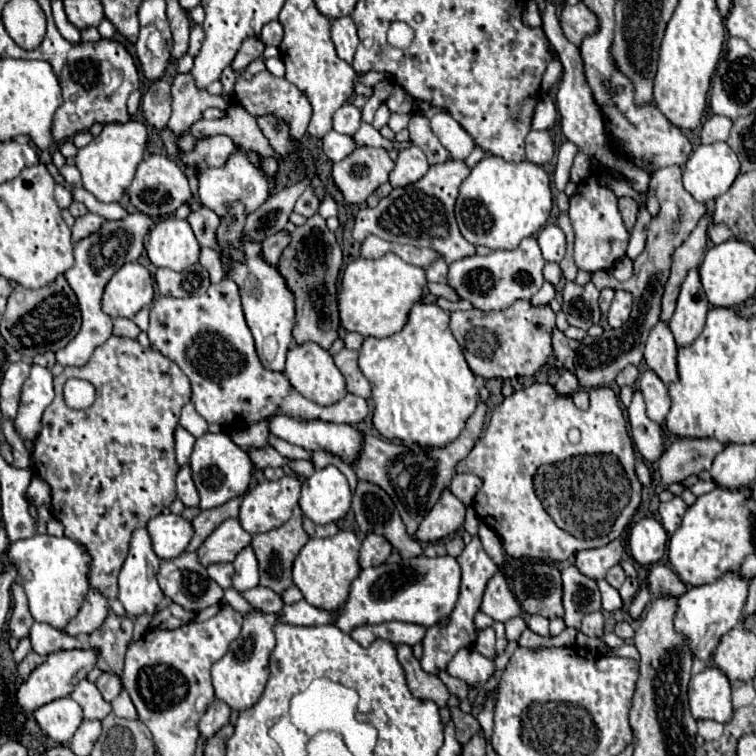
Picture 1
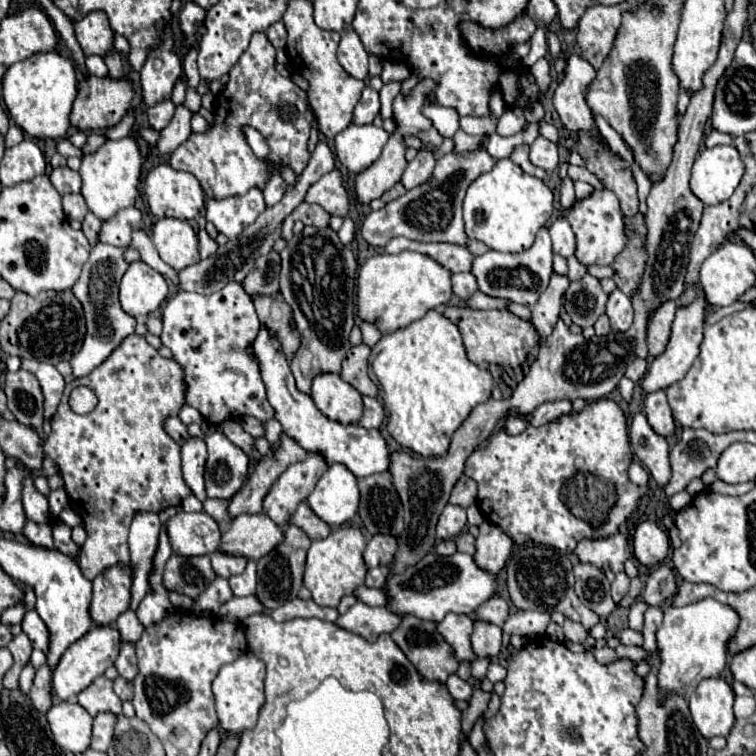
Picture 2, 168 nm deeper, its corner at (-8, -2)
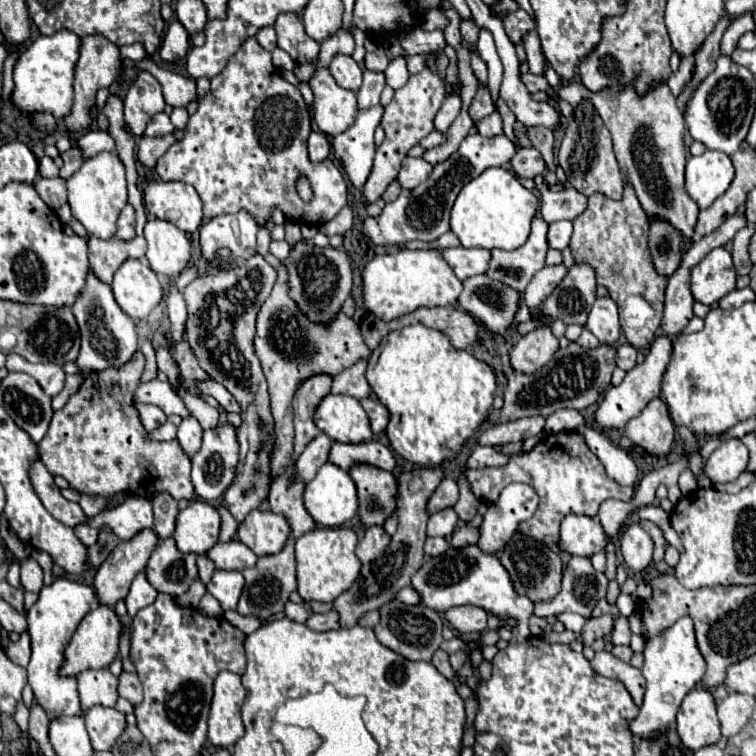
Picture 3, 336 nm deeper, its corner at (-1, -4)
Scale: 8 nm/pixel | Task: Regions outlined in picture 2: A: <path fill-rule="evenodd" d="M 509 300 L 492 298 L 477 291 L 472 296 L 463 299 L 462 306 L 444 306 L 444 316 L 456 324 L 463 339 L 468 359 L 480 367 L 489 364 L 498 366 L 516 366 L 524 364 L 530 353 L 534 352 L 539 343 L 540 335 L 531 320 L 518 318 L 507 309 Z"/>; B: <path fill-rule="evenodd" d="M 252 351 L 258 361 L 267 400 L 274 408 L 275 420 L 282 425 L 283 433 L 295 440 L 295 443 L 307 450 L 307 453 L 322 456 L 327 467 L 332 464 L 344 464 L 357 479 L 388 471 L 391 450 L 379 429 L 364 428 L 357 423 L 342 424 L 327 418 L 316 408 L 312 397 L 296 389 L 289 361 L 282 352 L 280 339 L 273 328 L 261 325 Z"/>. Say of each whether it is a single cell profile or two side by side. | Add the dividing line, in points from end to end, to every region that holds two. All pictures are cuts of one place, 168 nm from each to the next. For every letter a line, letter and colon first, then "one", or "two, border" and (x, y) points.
A: two, border (463, 305), (477, 309), (506, 309)
B: one

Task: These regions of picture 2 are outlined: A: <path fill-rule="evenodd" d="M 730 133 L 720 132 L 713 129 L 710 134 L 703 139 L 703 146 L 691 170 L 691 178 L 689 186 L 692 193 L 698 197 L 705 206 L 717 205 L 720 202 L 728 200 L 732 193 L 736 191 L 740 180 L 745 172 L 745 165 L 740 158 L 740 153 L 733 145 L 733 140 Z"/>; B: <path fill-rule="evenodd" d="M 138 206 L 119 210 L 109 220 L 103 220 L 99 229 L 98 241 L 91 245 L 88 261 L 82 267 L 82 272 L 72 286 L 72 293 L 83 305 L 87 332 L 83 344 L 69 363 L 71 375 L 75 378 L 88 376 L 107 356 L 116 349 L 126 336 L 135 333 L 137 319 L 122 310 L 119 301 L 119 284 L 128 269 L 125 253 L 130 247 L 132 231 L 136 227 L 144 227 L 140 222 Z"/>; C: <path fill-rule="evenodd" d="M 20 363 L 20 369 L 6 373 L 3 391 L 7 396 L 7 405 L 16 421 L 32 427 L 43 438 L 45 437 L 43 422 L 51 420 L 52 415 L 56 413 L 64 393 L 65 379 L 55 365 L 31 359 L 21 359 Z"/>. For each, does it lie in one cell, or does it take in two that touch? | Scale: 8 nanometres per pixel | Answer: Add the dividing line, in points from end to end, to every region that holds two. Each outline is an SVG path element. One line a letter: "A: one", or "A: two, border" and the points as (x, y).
A: two, border (732, 145), (717, 145), (703, 146)
B: two, border (98, 241), (112, 244), (126, 247)
C: two, border (21, 367), (27, 369), (37, 379), (42, 395), (42, 417), (44, 420)

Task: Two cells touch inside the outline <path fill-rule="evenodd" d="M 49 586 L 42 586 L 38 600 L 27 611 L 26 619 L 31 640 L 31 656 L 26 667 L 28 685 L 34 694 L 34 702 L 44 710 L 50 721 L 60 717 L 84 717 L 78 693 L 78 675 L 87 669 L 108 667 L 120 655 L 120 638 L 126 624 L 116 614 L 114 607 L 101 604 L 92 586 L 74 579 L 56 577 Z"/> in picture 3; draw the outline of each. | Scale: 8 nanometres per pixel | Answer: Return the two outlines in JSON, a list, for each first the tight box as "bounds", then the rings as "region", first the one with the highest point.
[{"bounds":[26,577,100,721],"region":[[[56,577],[54,580],[49,586],[42,586],[37,602],[26,615],[27,630],[31,636],[31,656],[26,667],[27,682],[34,694],[34,702],[44,710],[50,721],[60,717],[84,717],[78,693],[78,675],[62,675],[61,671],[65,663],[65,650],[77,626],[100,603],[94,587],[68,577]]]},{"bounds":[62,603,126,675],"region":[[[99,603],[99,606],[90,610],[67,645],[62,675],[79,675],[83,670],[105,668],[112,664],[120,655],[120,638],[126,628],[126,624],[121,622],[124,620],[116,614],[114,607]]]}]

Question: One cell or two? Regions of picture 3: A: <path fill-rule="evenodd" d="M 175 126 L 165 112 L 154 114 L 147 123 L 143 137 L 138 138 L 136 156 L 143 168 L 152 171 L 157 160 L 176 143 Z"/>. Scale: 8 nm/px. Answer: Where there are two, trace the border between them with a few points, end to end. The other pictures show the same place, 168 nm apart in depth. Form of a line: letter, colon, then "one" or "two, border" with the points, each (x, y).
A: two, border (173, 134), (166, 133), (162, 136), (144, 135)

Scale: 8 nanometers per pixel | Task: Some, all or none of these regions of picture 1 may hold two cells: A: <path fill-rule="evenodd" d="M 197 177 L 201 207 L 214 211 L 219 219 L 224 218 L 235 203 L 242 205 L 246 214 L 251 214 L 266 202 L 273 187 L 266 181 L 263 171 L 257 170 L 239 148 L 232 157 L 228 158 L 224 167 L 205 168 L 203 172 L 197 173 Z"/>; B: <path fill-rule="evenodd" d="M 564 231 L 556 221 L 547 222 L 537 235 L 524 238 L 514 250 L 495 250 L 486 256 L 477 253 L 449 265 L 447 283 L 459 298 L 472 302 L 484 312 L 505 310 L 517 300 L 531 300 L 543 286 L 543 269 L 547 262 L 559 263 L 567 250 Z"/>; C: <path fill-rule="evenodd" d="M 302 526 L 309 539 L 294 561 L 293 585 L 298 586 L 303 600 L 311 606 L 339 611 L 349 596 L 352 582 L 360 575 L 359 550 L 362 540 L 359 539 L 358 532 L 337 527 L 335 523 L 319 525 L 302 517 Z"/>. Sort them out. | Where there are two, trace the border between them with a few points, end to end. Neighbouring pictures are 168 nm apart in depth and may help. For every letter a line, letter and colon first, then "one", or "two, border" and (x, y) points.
A: one
B: two, border (536, 236), (541, 255), (547, 261)
C: two, border (340, 527), (332, 535), (309, 538)

